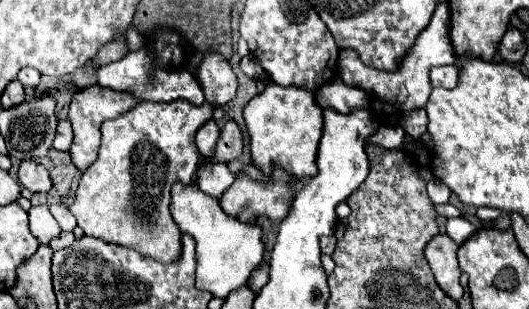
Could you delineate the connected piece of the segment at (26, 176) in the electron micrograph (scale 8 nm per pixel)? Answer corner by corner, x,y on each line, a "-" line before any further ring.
22,161
20,163
20,169
18,169
18,181
30,189
32,193
36,191
48,191
52,187
52,181
50,181
50,175
48,175
48,169
38,165
36,161

